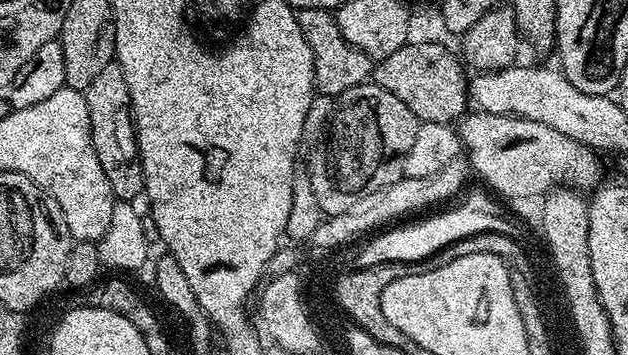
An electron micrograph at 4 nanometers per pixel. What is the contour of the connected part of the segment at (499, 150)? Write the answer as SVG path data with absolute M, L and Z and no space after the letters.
M470 111L457 122L456 132L470 157L473 172L508 199L537 198L556 186L594 191L603 184L602 161L598 158L601 156L588 146L576 143L576 139L568 139L568 135L552 131L552 127L544 127L544 123Z

